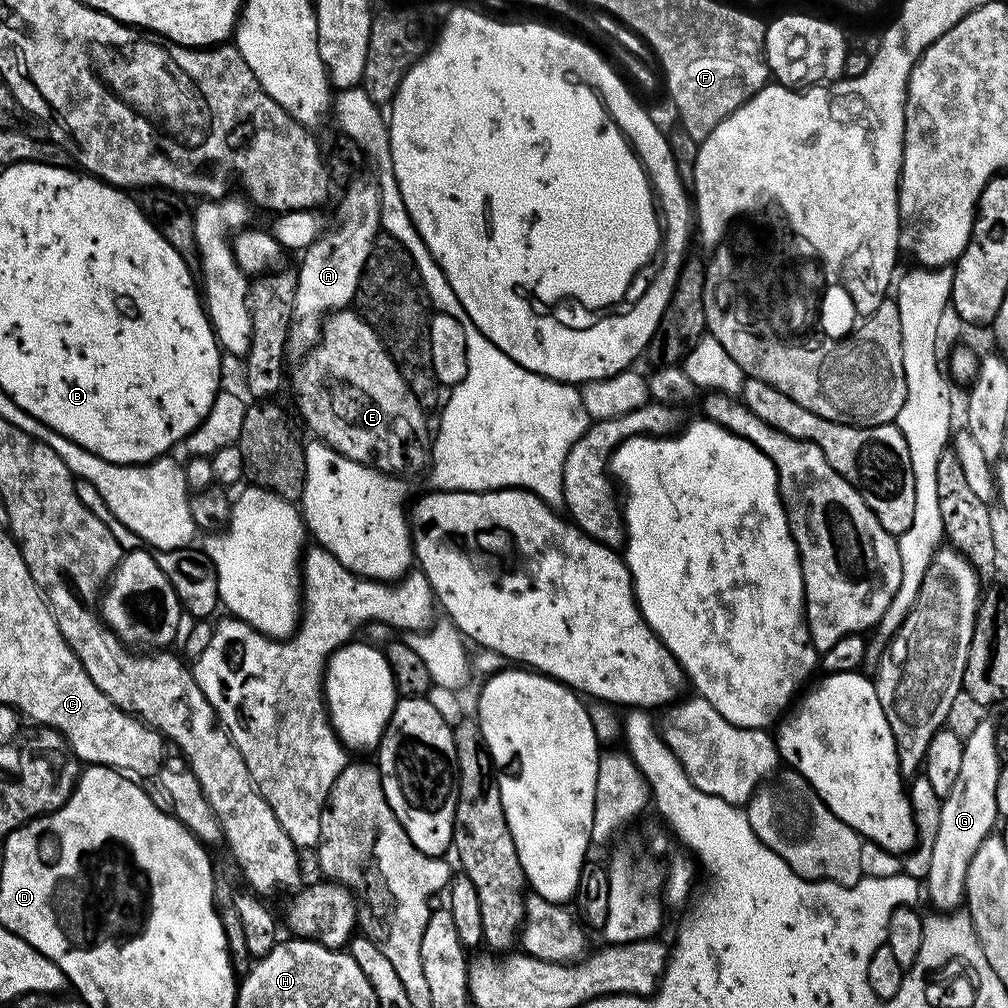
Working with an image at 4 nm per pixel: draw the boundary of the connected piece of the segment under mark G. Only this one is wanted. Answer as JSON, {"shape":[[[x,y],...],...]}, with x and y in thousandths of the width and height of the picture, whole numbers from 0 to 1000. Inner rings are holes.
{"shape":[[[976,714],[964,722],[964,727],[956,734],[954,764],[942,789],[936,791],[933,800],[931,827],[927,831],[927,843],[923,851],[923,863],[919,870],[919,889],[925,892],[929,903],[948,903],[957,896],[956,880],[960,870],[960,860],[974,835],[985,828],[984,821],[990,814],[988,785],[990,768],[994,761],[994,747],[988,743],[990,722]]]}

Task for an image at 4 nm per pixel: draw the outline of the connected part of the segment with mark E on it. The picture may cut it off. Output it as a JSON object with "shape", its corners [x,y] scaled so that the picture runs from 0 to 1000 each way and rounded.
{"shape":[[[352,308],[330,310],[322,316],[317,335],[301,350],[298,362],[290,369],[290,389],[294,392],[294,405],[309,432],[325,440],[335,450],[347,454],[364,464],[394,474],[408,468],[422,467],[427,456],[427,421],[421,418],[423,407],[407,391],[395,363],[387,355],[375,331]]]}

